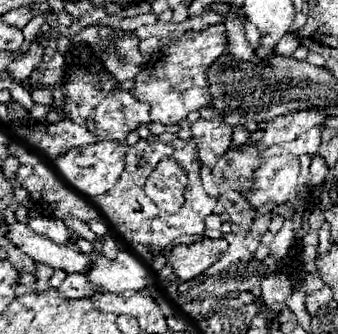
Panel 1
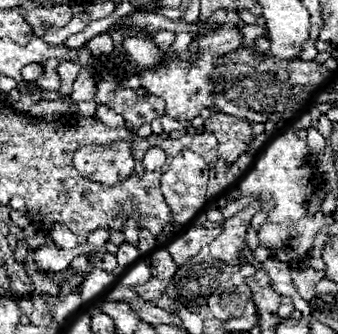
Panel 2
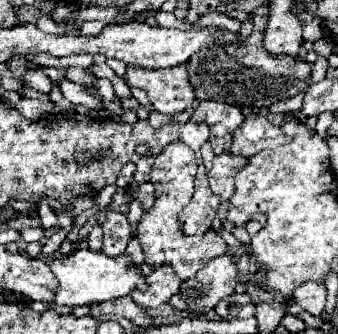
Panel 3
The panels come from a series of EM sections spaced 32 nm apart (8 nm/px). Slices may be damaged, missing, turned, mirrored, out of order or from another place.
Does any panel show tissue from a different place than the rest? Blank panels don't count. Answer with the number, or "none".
none

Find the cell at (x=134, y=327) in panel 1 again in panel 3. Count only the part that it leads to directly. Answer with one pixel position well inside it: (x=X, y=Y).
(x=110, y=332)

